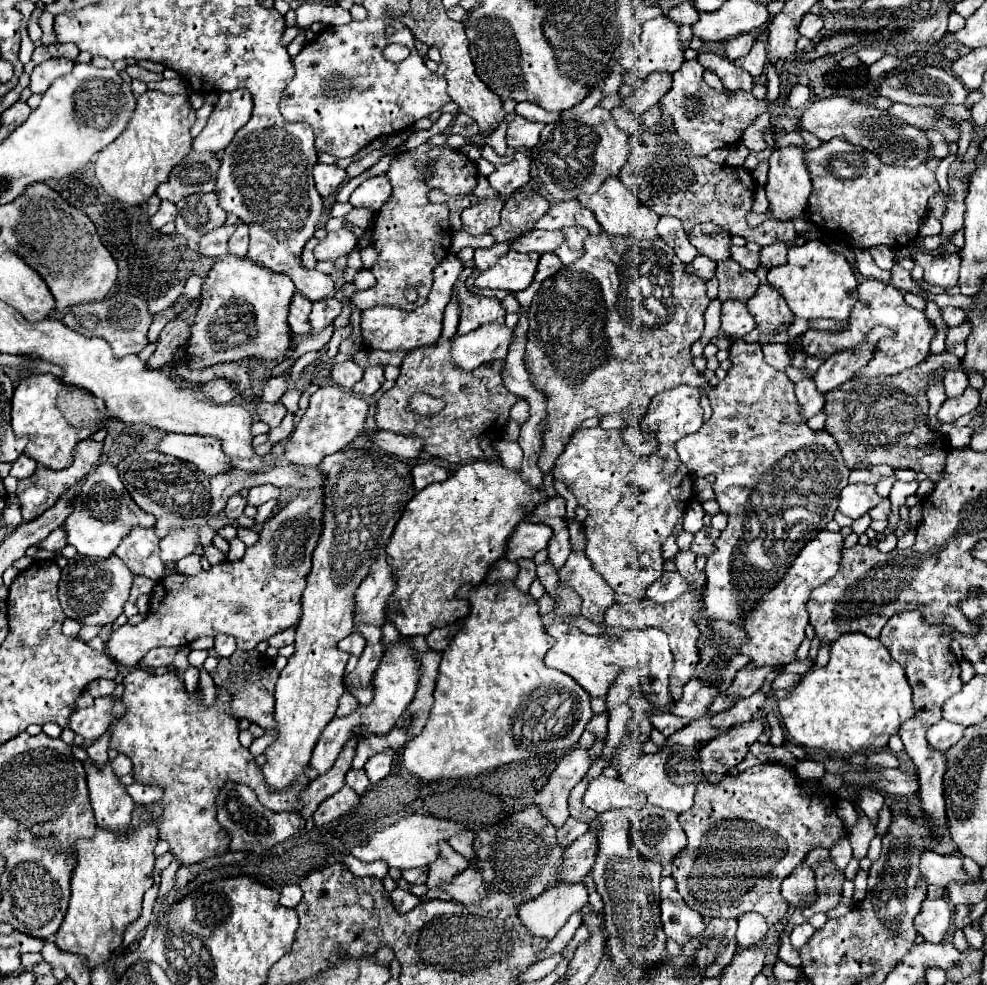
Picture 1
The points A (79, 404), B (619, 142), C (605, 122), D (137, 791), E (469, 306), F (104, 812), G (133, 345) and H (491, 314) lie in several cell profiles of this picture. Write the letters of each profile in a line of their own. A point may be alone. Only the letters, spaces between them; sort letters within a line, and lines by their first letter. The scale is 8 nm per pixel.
A
B C
D
E H
F
G

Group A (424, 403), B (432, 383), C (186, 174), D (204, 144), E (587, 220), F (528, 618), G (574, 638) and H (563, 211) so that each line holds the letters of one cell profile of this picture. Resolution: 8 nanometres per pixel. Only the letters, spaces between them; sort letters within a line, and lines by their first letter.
A
B
C
D
E H
F
G

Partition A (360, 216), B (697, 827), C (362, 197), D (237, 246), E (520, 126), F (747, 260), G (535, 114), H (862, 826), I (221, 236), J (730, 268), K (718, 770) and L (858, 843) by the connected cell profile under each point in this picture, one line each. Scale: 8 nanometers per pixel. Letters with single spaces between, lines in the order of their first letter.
A
B
C
D
E
F
G
H L
I
J
K

